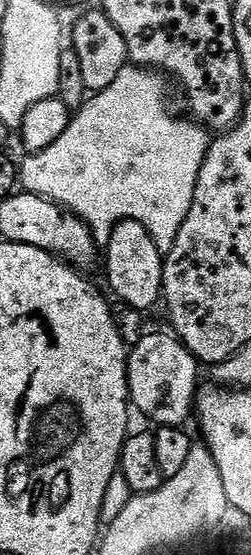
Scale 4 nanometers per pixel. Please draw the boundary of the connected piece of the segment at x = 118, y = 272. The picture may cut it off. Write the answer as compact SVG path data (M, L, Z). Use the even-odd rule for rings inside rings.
M122 218L113 227L109 235L109 244L103 247L103 267L109 278L109 287L129 307L137 311L145 311L162 302L163 277L165 261L161 250L155 245L151 233L139 221Z

